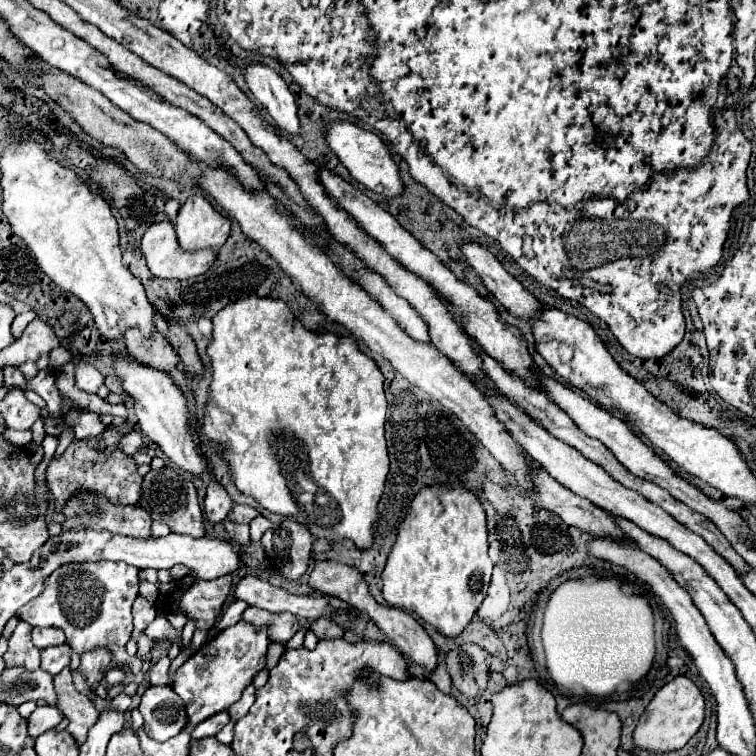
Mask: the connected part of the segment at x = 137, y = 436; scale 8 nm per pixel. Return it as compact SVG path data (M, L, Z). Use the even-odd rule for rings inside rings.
M132 431L122 437L118 448L120 448L124 453L132 456L137 453L142 446L143 440L141 434L137 431Z

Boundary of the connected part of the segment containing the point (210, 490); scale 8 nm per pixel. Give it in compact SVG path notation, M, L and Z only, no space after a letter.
M210 480L208 488L206 488L206 498L204 498L206 518L212 524L216 524L228 516L230 508L232 508L232 500L230 500L228 492L216 480Z

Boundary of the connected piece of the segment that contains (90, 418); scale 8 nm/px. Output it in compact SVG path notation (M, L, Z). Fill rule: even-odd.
M78 406L78 422L72 426L72 432L76 438L88 438L88 436L100 436L102 430L106 428L102 422L100 422L100 416L96 412L90 412L86 408L80 408Z

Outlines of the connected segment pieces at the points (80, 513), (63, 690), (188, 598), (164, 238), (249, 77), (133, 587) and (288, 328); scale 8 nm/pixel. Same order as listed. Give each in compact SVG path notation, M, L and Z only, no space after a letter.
M90 492L72 496L72 500L68 500L64 506L64 516L66 516L66 522L62 524L64 530L92 528L92 530L108 530L114 534L124 534L124 536L134 536L134 538L148 538L152 534L150 532L150 522L152 522L150 512L144 512L144 508L140 506L114 506L106 498L90 494Z
M64 668L60 674L54 676L54 688L58 694L56 708L60 708L60 712L70 720L66 730L76 738L78 744L82 744L90 726L94 726L98 720L98 710L94 708L88 696L80 694L74 688L70 668Z
M220 576L210 582L196 578L190 588L178 590L178 606L184 610L186 618L196 622L196 630L210 630L232 592L232 586L232 576Z
M168 220L150 226L142 238L140 248L146 256L150 272L158 278L186 280L192 276L200 276L218 258L218 254L210 248L184 252L178 246L174 224Z
M252 62L244 68L244 78L254 98L276 120L278 128L288 134L298 134L300 122L296 114L296 100L282 76L262 62Z
M124 562L66 564L48 576L44 592L22 606L16 618L36 628L60 628L66 634L66 644L80 656L96 648L106 648L116 666L130 668L136 674L140 672L142 660L128 656L126 642L132 636L130 608L138 596L138 582L138 570Z
M246 296L240 298L226 308L222 308L214 318L214 334L208 344L208 356L210 356L210 368L212 368L212 384L210 384L210 398L204 408L202 418L202 432L204 436L214 442L216 450L222 454L224 462L228 464L230 478L236 484L236 488L248 496L254 496L262 508L292 516L300 524L306 524L306 528L312 532L314 538L326 538L328 542L350 538L358 548L370 548L372 546L372 522L376 518L376 504L384 492L384 482L388 474L388 450L386 450L386 438L384 438L384 420L386 420L386 394L384 394L384 376L378 370L376 362L360 352L354 338L338 336L338 334L316 334L302 326L302 322L292 314L286 302L278 298L260 298L260 296Z

